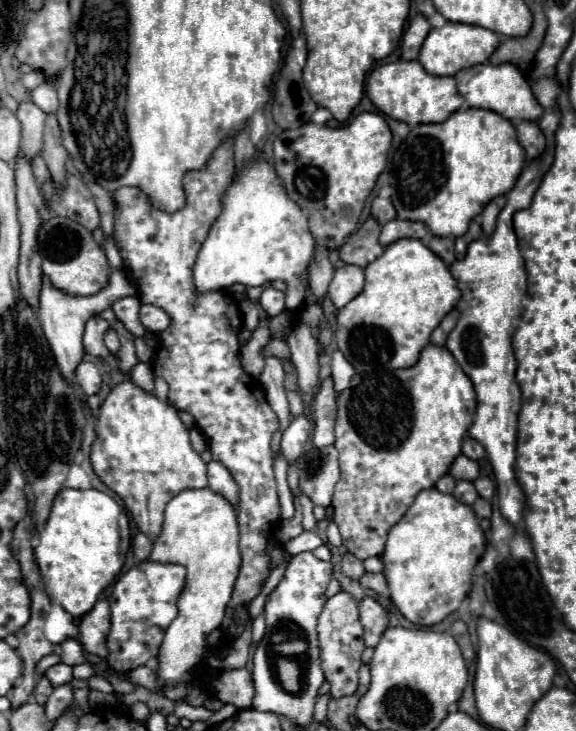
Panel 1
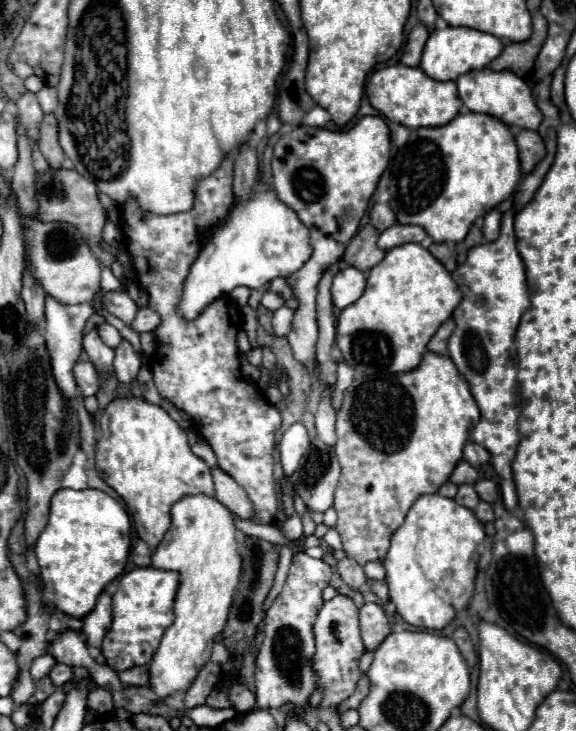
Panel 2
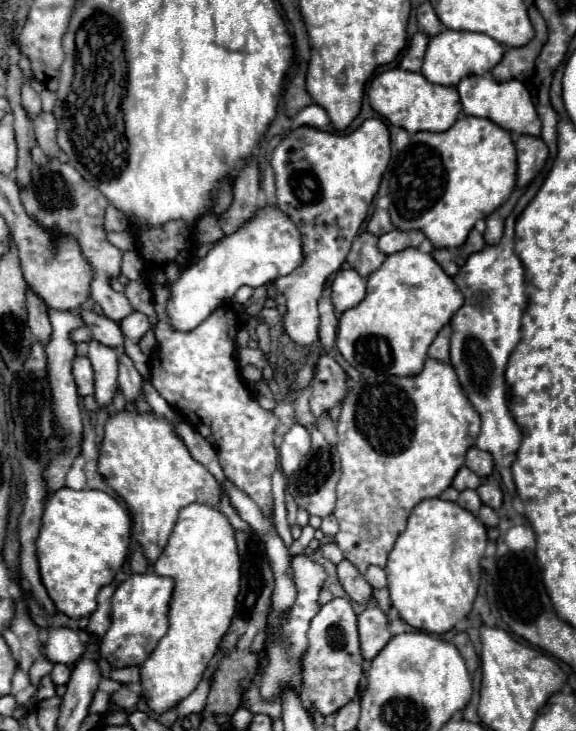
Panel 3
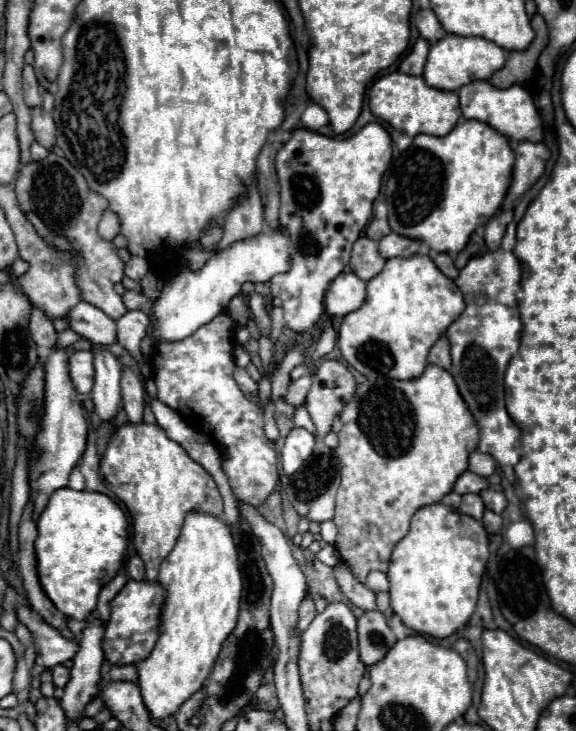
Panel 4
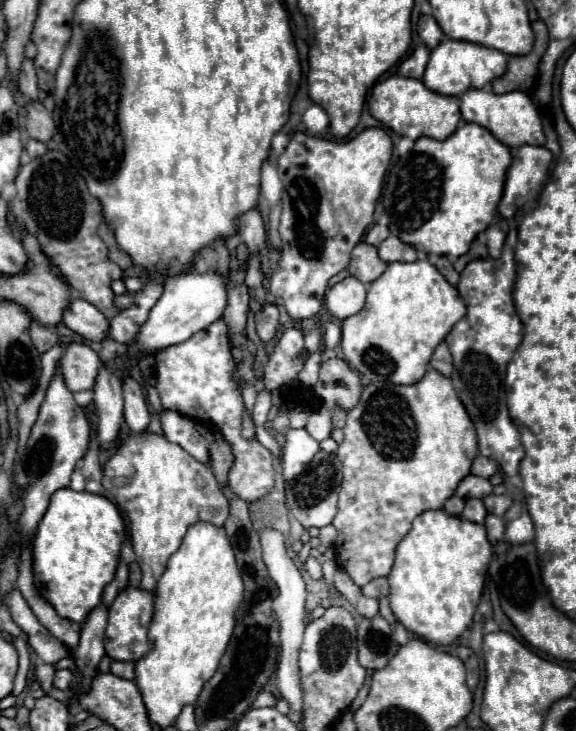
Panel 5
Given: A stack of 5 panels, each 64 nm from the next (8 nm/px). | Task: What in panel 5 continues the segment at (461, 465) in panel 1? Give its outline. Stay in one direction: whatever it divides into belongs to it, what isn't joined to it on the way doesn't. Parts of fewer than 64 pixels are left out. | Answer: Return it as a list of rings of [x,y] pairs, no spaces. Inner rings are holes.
[[[468,474],[456,488],[456,494],[460,498],[484,498],[488,494],[492,494],[492,484],[488,478],[482,478],[482,476],[474,476],[474,474]]]

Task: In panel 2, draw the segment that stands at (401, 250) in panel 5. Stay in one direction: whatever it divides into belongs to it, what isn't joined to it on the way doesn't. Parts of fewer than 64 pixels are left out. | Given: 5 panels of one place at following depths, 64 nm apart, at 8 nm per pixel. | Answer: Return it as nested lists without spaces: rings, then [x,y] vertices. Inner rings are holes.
[[[396,222],[380,234],[378,246],[382,250],[390,250],[390,248],[406,244],[406,242],[422,242],[424,238],[426,238],[426,230],[422,226],[400,226]]]

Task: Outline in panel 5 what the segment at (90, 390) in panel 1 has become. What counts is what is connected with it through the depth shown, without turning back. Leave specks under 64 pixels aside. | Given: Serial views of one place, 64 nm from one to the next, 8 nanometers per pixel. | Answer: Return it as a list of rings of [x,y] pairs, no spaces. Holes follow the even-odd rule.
[[[76,342],[68,344],[60,358],[60,364],[62,364],[66,386],[72,392],[92,390],[94,380],[100,370],[100,358],[90,346],[76,344]]]

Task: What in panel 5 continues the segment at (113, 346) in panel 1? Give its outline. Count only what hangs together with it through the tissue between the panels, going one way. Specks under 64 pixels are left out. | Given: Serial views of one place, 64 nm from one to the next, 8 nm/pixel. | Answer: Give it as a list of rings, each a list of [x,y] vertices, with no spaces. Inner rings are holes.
[[[76,298],[64,312],[64,324],[86,340],[100,342],[108,338],[108,318],[86,300]]]

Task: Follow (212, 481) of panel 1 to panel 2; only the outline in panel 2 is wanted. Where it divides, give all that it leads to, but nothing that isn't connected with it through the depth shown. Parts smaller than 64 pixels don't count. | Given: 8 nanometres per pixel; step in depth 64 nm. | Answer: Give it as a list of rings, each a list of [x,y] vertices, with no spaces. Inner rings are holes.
[[[212,468],[212,480],[216,488],[216,500],[220,500],[224,506],[228,506],[230,512],[238,514],[240,518],[252,518],[252,504],[232,476],[224,474],[220,468]]]

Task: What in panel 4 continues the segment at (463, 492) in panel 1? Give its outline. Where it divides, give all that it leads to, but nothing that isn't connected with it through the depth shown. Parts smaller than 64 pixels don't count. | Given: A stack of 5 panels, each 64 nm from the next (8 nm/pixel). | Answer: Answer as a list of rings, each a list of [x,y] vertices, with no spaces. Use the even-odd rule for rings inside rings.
[[[464,494],[462,496],[462,502],[460,502],[460,512],[462,514],[468,514],[476,520],[482,518],[482,512],[484,512],[484,504],[482,504],[482,498],[478,494]]]

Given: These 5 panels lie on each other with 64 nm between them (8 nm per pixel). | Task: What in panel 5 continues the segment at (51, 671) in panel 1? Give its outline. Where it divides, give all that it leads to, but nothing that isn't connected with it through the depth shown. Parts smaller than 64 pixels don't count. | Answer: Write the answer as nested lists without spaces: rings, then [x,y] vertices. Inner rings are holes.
[[[56,670],[56,676],[54,676],[54,686],[60,688],[60,690],[68,690],[70,684],[74,680],[74,674],[70,670]]]

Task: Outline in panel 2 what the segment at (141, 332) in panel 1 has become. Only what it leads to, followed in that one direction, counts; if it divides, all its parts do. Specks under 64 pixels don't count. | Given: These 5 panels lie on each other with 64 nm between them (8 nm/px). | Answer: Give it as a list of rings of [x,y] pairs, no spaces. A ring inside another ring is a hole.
[[[104,292],[104,294],[102,294],[102,302],[104,302],[104,308],[106,308],[112,316],[120,318],[126,326],[132,324],[132,318],[134,318],[136,312],[138,312],[136,302],[134,302],[128,294]]]

